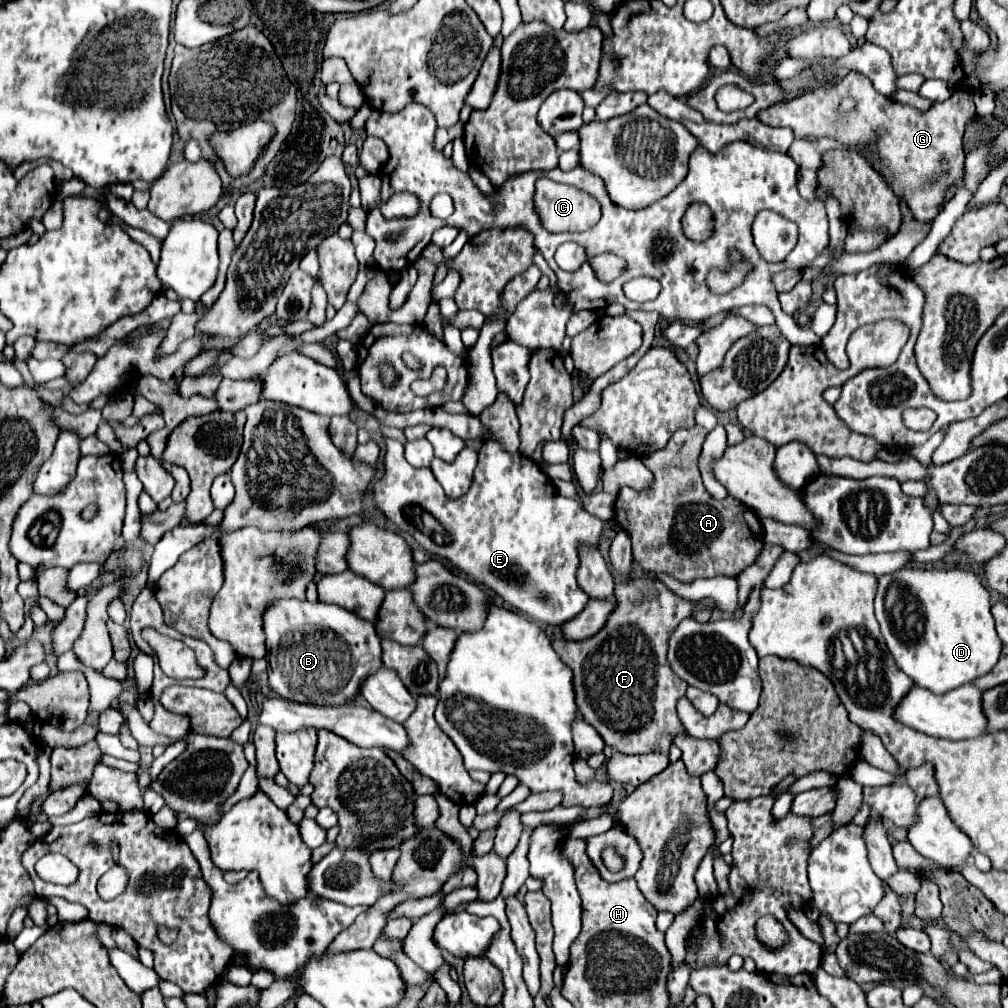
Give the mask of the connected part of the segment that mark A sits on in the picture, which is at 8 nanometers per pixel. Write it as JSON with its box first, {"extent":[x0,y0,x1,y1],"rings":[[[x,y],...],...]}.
{"extent":[614,425,762,583],"rings":[[[699,425],[690,429],[678,429],[664,449],[654,451],[646,457],[646,467],[654,473],[652,485],[642,491],[622,487],[614,505],[616,521],[632,539],[634,563],[640,565],[644,571],[666,573],[682,583],[690,583],[698,577],[738,575],[750,563],[754,563],[756,555],[762,549],[762,527],[756,513],[748,505],[734,501],[732,497],[726,497],[722,501],[712,499],[702,485],[698,458],[707,434],[708,431]]]}

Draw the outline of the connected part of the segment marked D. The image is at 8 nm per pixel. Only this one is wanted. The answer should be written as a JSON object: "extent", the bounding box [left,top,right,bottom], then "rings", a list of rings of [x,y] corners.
{"extent":[874,569,1002,693],"rings":[[[902,569],[880,575],[874,597],[874,611],[882,629],[882,637],[886,639],[896,665],[916,685],[932,693],[946,693],[964,683],[972,683],[976,677],[988,673],[1000,657],[1002,641],[994,629],[990,593],[980,583],[978,575],[970,569]]]}

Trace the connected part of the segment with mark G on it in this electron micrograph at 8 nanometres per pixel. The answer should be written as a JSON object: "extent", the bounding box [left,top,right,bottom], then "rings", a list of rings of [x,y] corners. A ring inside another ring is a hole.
{"extent":[758,71,976,223],"rings":[[[850,71],[846,77],[806,91],[804,95],[770,105],[758,111],[758,121],[770,127],[788,127],[798,137],[832,137],[848,149],[862,153],[872,167],[886,179],[894,195],[906,203],[914,221],[932,223],[942,211],[946,191],[962,185],[964,173],[964,129],[976,117],[972,95],[952,93],[946,101],[934,101],[928,111],[918,111],[884,97],[868,77]],[[842,99],[854,99],[854,109],[840,113]]]}

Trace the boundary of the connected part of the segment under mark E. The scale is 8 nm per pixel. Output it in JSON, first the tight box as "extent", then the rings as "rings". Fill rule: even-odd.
{"extent":[374,439,613,625],"rings":[[[386,439],[386,471],[374,485],[376,507],[402,531],[410,533],[424,551],[446,559],[454,569],[462,571],[476,585],[490,587],[518,613],[528,615],[542,625],[562,625],[576,617],[586,603],[588,595],[578,587],[576,573],[580,567],[582,547],[600,547],[602,529],[613,530],[609,520],[602,523],[594,515],[582,509],[574,499],[562,497],[552,481],[540,471],[538,463],[522,453],[508,453],[498,441],[486,441],[478,451],[478,465],[474,471],[472,487],[466,495],[452,501],[444,495],[444,489],[434,479],[432,471],[416,469],[404,461],[404,445]]]}

